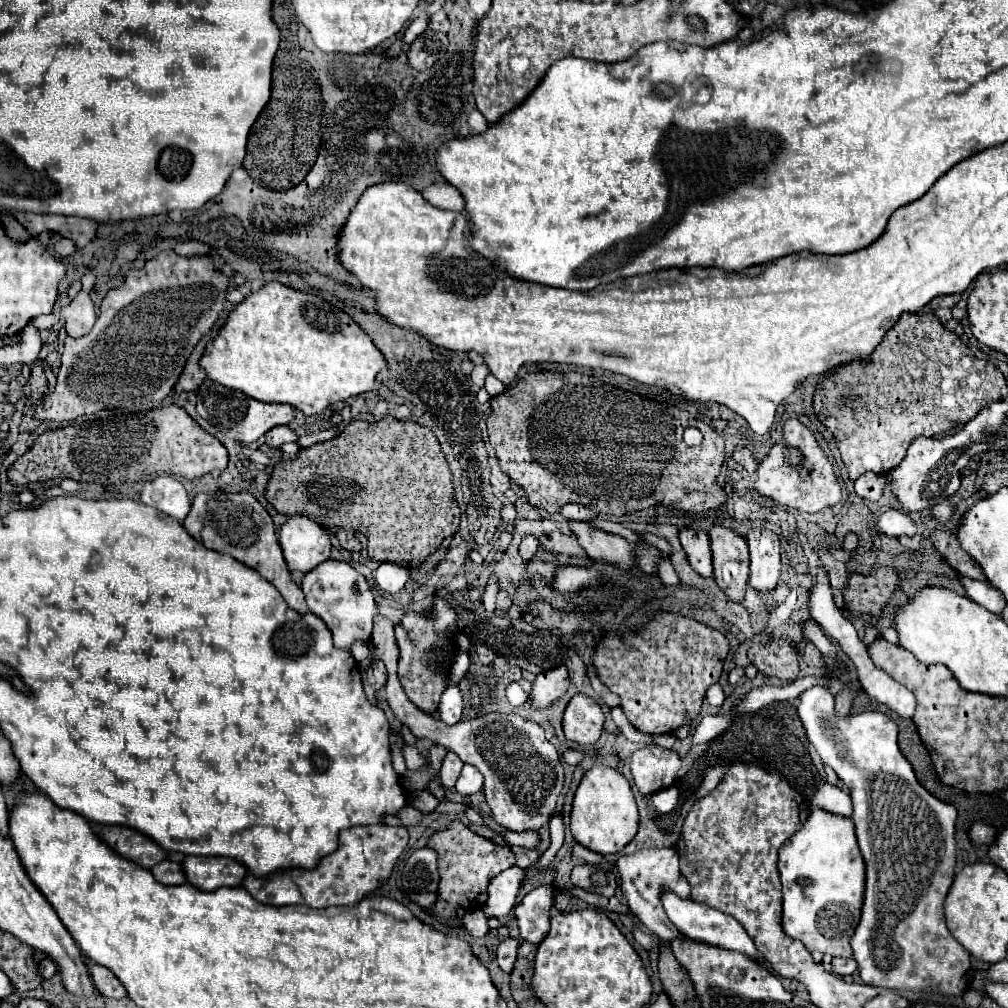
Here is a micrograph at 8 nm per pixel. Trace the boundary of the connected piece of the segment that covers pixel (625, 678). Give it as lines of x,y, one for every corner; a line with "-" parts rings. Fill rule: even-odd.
660,614
640,634
628,634
626,640
608,636
598,642
594,650
594,666
600,680
622,698
622,712
628,716
634,728
646,734
670,734
682,726
694,728
700,718
700,706
704,702
704,692
710,684
718,682
724,658
728,656
730,644
726,636
710,626
704,626
692,618
682,618
678,614

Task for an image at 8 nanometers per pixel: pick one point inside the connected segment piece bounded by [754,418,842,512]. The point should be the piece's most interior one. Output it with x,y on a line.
812,486

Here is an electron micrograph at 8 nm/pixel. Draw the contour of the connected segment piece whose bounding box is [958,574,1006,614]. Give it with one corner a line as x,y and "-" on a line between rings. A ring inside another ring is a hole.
958,574
958,580
960,580
960,584
964,586
966,594
968,594
974,602
978,602
980,606
988,608
988,610
994,612
994,614
1000,614
1000,612
1004,610
1004,606
1006,606
1004,596
1002,596
998,590
994,590
994,586
990,586
988,582
980,582
980,580
976,582
976,580
964,578
964,576
960,576
960,574

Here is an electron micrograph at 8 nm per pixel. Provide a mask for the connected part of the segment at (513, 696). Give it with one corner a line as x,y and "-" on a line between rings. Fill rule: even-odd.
512,682
508,684
505,689
506,697
512,706
520,707
523,706
527,701
527,693
520,688
518,682

